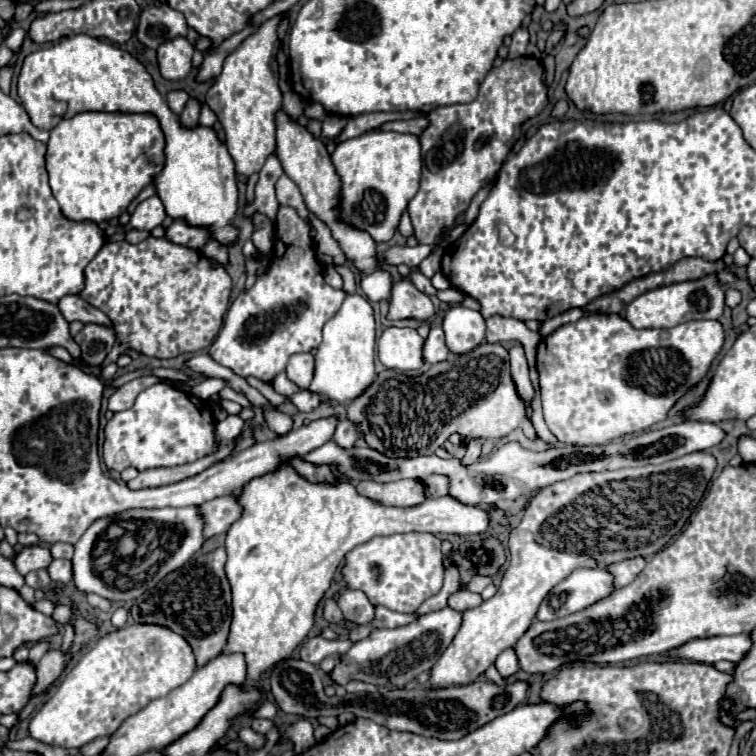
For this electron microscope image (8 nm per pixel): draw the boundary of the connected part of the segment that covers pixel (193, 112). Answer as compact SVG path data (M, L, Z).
M190 99L186 109L180 113L180 123L188 129L196 127L198 125L198 115L200 115L200 103L196 99Z

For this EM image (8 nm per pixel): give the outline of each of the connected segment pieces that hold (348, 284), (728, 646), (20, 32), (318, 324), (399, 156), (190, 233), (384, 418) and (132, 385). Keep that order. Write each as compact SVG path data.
M344 265L344 267L336 267L336 271L342 275L342 279L344 279L344 291L348 293L348 291L352 291L352 293L356 293L356 277L354 277L354 273Z
M748 633L732 635L732 637L712 637L712 639L692 639L692 643L684 643L672 651L676 657L684 657L698 663L716 663L716 661L742 661L752 649L752 637Z
M17 28L13 30L14 32L11 32L7 40L5 40L5 45L8 48L11 48L13 52L17 52L25 38L25 31L22 28Z
M280 207L276 218L274 261L270 263L270 271L258 277L254 287L248 293L240 293L232 301L224 317L224 327L212 341L208 355L216 363L238 373L240 377L256 377L264 383L270 383L278 373L284 371L288 357L292 353L312 351L314 347L320 345L322 327L328 319L332 319L332 315L336 315L342 301L344 301L344 291L332 289L322 277L322 267L316 261L314 241L308 235L308 225L304 223L304 219L298 217L294 209Z
M376 129L338 143L332 153L332 161L342 179L342 219L354 227L366 229L376 243L390 241L390 237L396 233L400 215L420 185L420 139L408 133Z
M176 219L168 229L166 229L166 239L172 243L180 243L184 247L192 249L202 249L204 243L210 239L210 231L206 227L194 227L188 225L184 219Z
M482 343L470 353L450 355L444 363L430 365L420 375L406 375L392 369L378 373L372 387L368 387L360 399L354 399L346 407L346 413L348 419L360 423L366 443L376 451L384 451L384 455L432 455L452 433L476 439L506 437L510 431L520 427L526 415L526 401L518 395L510 375L508 351L500 343Z
M148 375L140 377L122 385L112 397L108 398L108 409L110 411L124 411L132 407L135 402L135 399L140 393L144 391L146 387L154 385L154 383L160 383L158 377Z

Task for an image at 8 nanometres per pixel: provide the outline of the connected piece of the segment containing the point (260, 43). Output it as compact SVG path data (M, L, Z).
M276 15L268 21L264 21L256 33L248 35L226 59L220 77L214 81L214 85L206 93L206 105L216 113L218 121L224 127L226 133L226 147L228 153L236 165L238 175L252 175L262 169L264 161L268 155L276 151L276 123L274 117L282 107L282 93L278 87L278 61L276 53L280 49L280 39L278 39L278 25L282 21L282 15Z

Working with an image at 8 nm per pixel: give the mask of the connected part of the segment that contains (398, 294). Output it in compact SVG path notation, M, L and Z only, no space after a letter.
M402 279L402 281L398 281L394 285L387 315L389 320L395 321L411 318L420 321L422 325L418 329L418 335L422 339L426 339L430 327L424 321L428 317L432 317L432 315L434 315L434 305L432 305L430 297L426 293L418 291L410 279Z

